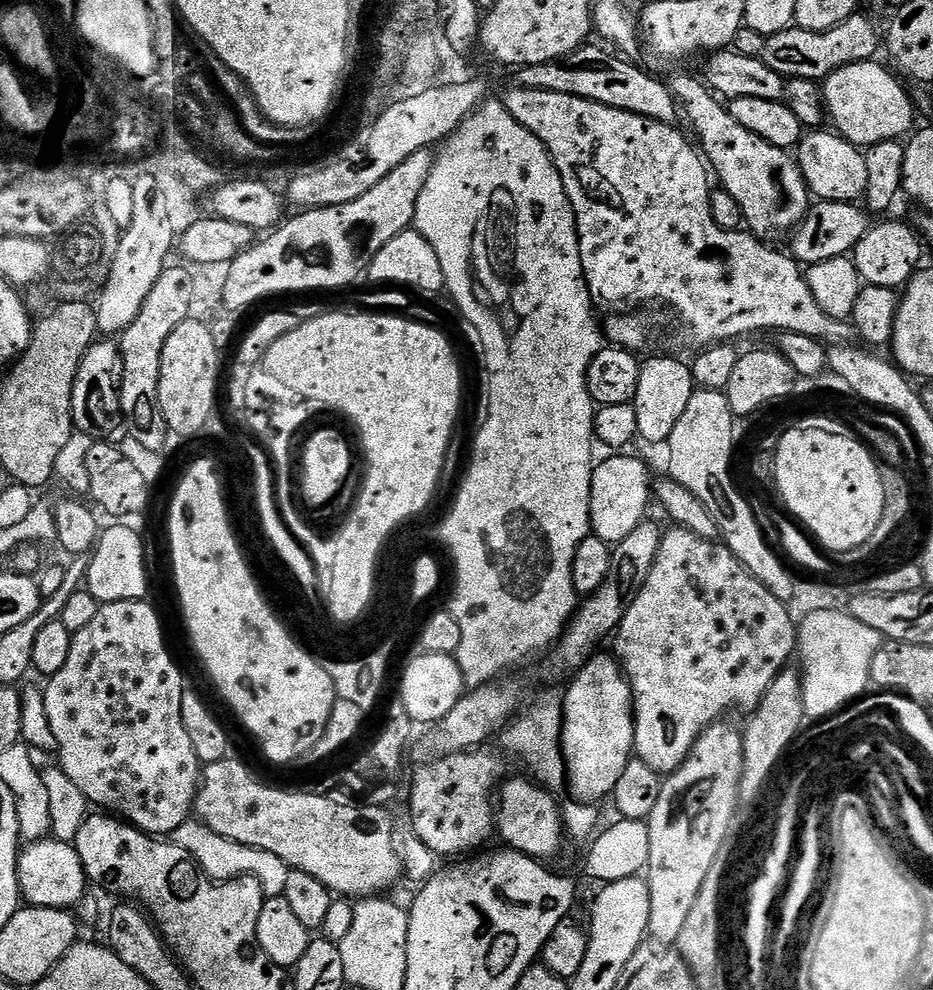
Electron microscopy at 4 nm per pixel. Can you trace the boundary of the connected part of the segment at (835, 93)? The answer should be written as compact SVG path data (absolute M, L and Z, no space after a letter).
M867 60L842 66L830 73L822 84L823 106L827 119L833 124L831 127L861 150L872 148L878 142L903 141L913 131L913 97L908 97L907 90L876 63Z

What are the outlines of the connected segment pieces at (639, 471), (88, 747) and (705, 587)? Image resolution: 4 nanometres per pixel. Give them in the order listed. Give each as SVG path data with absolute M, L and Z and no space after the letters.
M612 454L609 460L595 465L592 470L592 485L590 486L590 522L591 535L597 536L609 546L615 546L630 534L646 519L644 511L650 500L650 480L648 484L648 468L632 454Z
M143 599L101 604L98 614L94 614L94 619L84 629L78 630L73 635L70 658L66 658L66 666L62 666L58 674L50 677L47 681L48 686L46 685L43 689L43 694L50 728L57 739L56 752L58 757L60 756L59 767L63 768L70 782L74 782L74 786L82 790L89 805L96 807L97 804L100 807L97 809L107 810L123 818L132 827L140 829L141 832L147 832L153 838L168 838L174 830L178 830L178 826L182 826L193 815L196 790L202 779L202 765L198 754L194 754L194 746L190 746L190 734L186 734L186 726L182 722L182 698L186 691L184 676L180 673L179 666L172 661L167 646L164 645L164 628L160 625L160 616L148 603L147 599Z
M669 527L660 537L658 554L654 558L654 566L646 578L646 582L631 597L630 603L624 609L624 616L620 619L620 627L614 633L616 640L616 649L614 655L620 661L620 667L623 668L625 676L628 678L628 685L632 688L632 719L636 723L636 747L635 755L642 763L645 763L650 770L659 774L671 774L678 771L683 766L684 761L692 754L692 747L698 737L708 729L711 724L717 723L727 712L732 712L737 708L743 714L751 713L760 707L760 700L770 690L770 682L778 678L778 674L784 671L788 660L793 659L794 653L798 648L798 624L788 613L789 605L783 600L774 598L762 582L755 580L752 575L740 564L740 558L737 553L731 552L725 548L723 543L703 540L690 530Z

